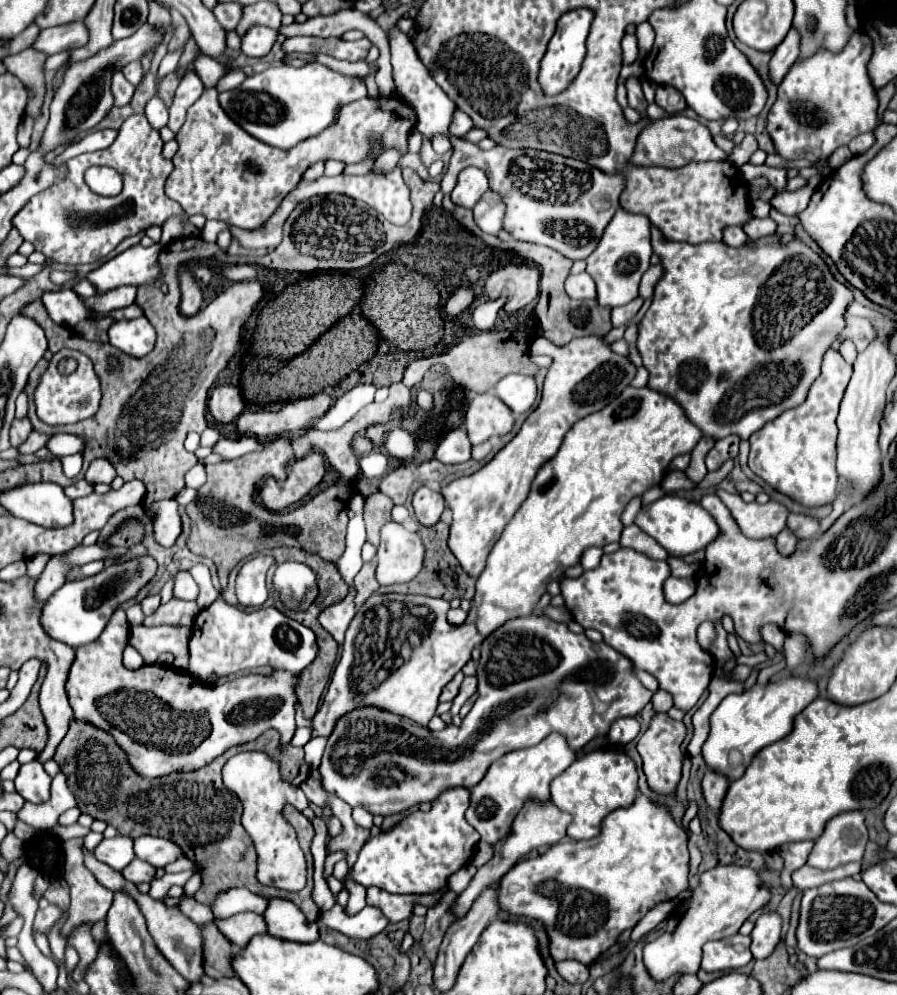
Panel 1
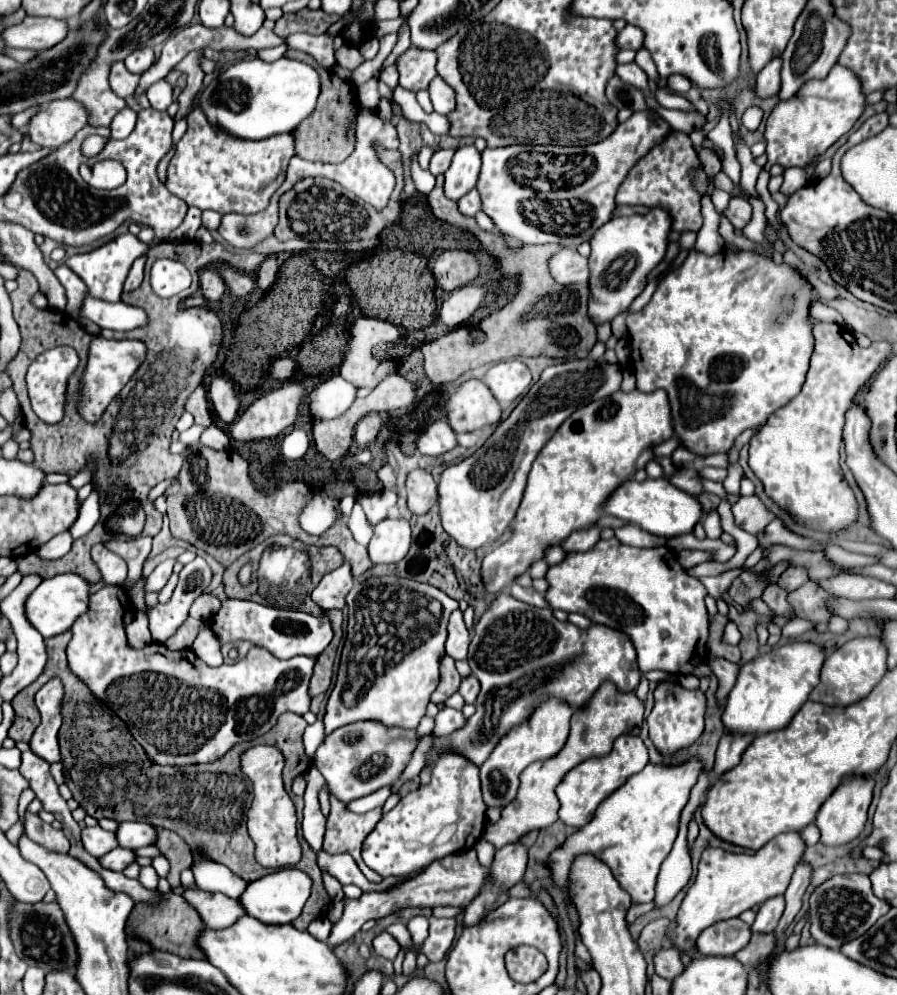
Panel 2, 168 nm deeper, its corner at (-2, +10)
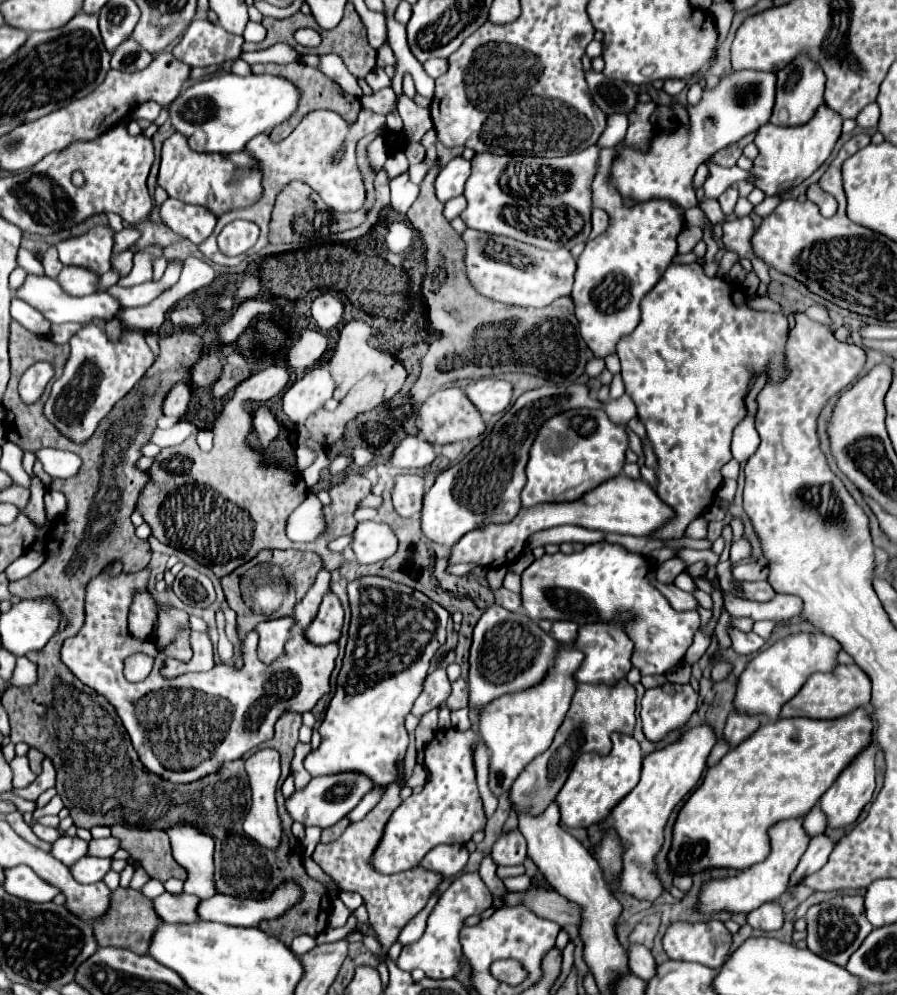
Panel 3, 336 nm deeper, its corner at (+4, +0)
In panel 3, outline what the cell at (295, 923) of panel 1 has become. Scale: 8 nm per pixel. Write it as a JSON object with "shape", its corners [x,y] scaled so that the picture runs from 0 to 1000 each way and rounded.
{"shape":[[[318,887],[298,904],[269,904],[262,899],[237,899],[222,906],[220,920],[226,926],[244,926],[264,932],[284,932],[293,924],[309,924],[331,908],[336,895],[329,887]]]}

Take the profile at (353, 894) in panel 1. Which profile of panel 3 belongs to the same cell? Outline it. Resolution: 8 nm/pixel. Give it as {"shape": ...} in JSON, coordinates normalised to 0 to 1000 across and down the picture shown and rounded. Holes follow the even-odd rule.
{"shape":[[[438,787],[434,789],[423,807],[398,827],[391,827],[385,837],[365,849],[353,849],[349,855],[349,865],[373,885],[378,895],[394,895],[400,897],[405,902],[405,910],[409,912],[411,918],[411,926],[414,932],[418,936],[418,942],[423,946],[423,950],[427,952],[427,956],[434,956],[434,952],[443,946],[447,934],[476,910],[478,899],[487,893],[487,889],[494,885],[492,877],[485,875],[476,875],[469,869],[463,869],[460,873],[440,877],[440,879],[427,879],[423,875],[418,875],[416,871],[411,871],[411,863],[416,861],[425,841],[427,841],[427,833],[434,825],[434,821],[438,819],[438,815],[447,809],[447,789]],[[445,928],[445,930],[438,930]]]}

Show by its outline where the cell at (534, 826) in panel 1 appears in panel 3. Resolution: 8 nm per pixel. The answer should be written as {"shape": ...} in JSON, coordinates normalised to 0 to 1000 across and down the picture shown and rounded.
{"shape":[[[699,682],[688,684],[686,688],[657,688],[645,686],[645,690],[639,696],[637,711],[621,733],[621,739],[610,755],[599,759],[576,781],[576,785],[570,791],[570,807],[576,815],[592,815],[603,817],[612,805],[623,797],[628,791],[634,773],[645,763],[648,757],[666,755],[670,759],[677,759],[681,755],[681,737],[699,737],[703,739],[708,733],[708,692],[699,686]]]}

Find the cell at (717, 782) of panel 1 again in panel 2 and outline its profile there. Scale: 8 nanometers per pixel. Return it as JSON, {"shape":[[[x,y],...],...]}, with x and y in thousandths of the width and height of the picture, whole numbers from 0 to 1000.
{"shape":[[[808,737],[808,739],[804,741],[804,745],[802,745],[802,751],[799,751],[797,771],[795,771],[795,781],[799,783],[802,779],[806,779],[806,777],[810,777],[813,773],[822,771],[824,765],[826,765],[828,755],[835,751],[837,745],[839,745],[837,739],[824,741],[824,739]]]}

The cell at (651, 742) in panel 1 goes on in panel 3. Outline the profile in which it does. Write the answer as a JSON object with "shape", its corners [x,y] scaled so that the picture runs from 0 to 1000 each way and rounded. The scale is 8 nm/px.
{"shape":[[[741,686],[721,692],[715,703],[717,737],[726,745],[737,745],[748,733],[757,733],[777,711],[777,696],[770,688]]]}

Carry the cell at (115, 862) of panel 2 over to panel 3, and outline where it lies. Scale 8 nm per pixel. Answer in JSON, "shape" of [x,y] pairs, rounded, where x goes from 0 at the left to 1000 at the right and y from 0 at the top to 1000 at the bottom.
{"shape":[[[90,861],[86,867],[77,871],[77,875],[86,887],[108,887],[124,873],[122,869],[124,869],[124,863]]]}

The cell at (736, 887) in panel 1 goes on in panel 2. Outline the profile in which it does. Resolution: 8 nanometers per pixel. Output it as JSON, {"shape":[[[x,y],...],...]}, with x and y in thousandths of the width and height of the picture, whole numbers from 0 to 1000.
{"shape":[[[891,837],[866,839],[839,859],[813,857],[806,853],[786,853],[779,865],[777,881],[766,893],[753,926],[744,934],[744,944],[748,946],[748,950],[757,954],[757,958],[766,958],[775,954],[777,942],[784,934],[797,930],[799,926],[824,922],[828,916],[839,914],[864,899],[873,899],[895,855],[897,851],[891,845]]]}

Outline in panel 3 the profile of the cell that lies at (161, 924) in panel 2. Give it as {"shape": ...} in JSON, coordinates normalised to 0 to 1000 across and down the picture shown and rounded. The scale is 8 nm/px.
{"shape":[[[130,891],[128,895],[124,895],[122,914],[104,926],[104,934],[106,934],[106,942],[108,942],[110,950],[137,952],[137,954],[151,956],[153,960],[162,960],[166,954],[166,940],[171,940],[171,936],[175,934],[177,928],[179,926],[175,924],[175,920],[171,920],[168,906],[164,902],[159,902],[157,895]]]}

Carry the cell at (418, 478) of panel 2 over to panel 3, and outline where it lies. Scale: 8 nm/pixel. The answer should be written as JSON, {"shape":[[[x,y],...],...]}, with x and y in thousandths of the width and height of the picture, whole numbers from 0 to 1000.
{"shape":[[[443,477],[438,506],[440,506],[440,514],[447,520],[458,520],[469,516],[472,497],[474,491],[472,491],[472,481],[467,477]]]}

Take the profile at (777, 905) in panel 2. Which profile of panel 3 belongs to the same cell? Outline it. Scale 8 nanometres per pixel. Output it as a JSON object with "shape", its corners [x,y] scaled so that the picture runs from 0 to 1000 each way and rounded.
{"shape":[[[851,908],[848,912],[844,912],[842,916],[837,916],[833,920],[833,928],[839,934],[848,934],[848,936],[864,936],[871,934],[873,930],[873,916],[868,912],[868,908]]]}

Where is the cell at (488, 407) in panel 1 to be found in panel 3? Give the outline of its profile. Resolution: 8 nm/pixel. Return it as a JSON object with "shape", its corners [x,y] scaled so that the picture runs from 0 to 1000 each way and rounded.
{"shape":[[[501,389],[483,395],[469,409],[467,409],[467,437],[480,447],[498,447],[516,441],[534,439],[541,433],[541,425],[536,415],[523,401],[518,401],[518,393],[512,389]]]}

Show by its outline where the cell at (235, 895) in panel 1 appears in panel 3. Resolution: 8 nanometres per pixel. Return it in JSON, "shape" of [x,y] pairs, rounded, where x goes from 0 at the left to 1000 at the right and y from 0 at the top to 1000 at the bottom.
{"shape":[[[197,827],[184,833],[184,837],[191,843],[193,863],[211,877],[204,895],[222,904],[237,902],[237,843],[213,827]]]}

